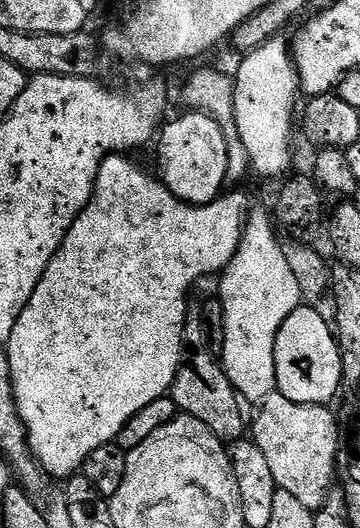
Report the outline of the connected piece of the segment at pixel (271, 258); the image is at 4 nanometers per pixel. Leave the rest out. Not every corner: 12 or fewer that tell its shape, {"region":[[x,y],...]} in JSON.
{"region":[[250,209],[219,278],[219,361],[254,404],[302,305],[270,211]]}

